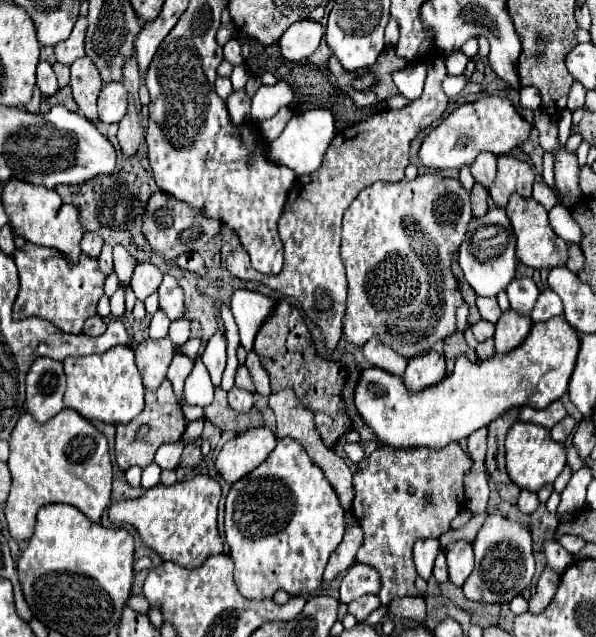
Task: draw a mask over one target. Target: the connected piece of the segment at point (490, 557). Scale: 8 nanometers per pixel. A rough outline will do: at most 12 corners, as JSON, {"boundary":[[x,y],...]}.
{"boundary":[[487,511],[469,601],[501,605],[531,585],[531,531]]}

